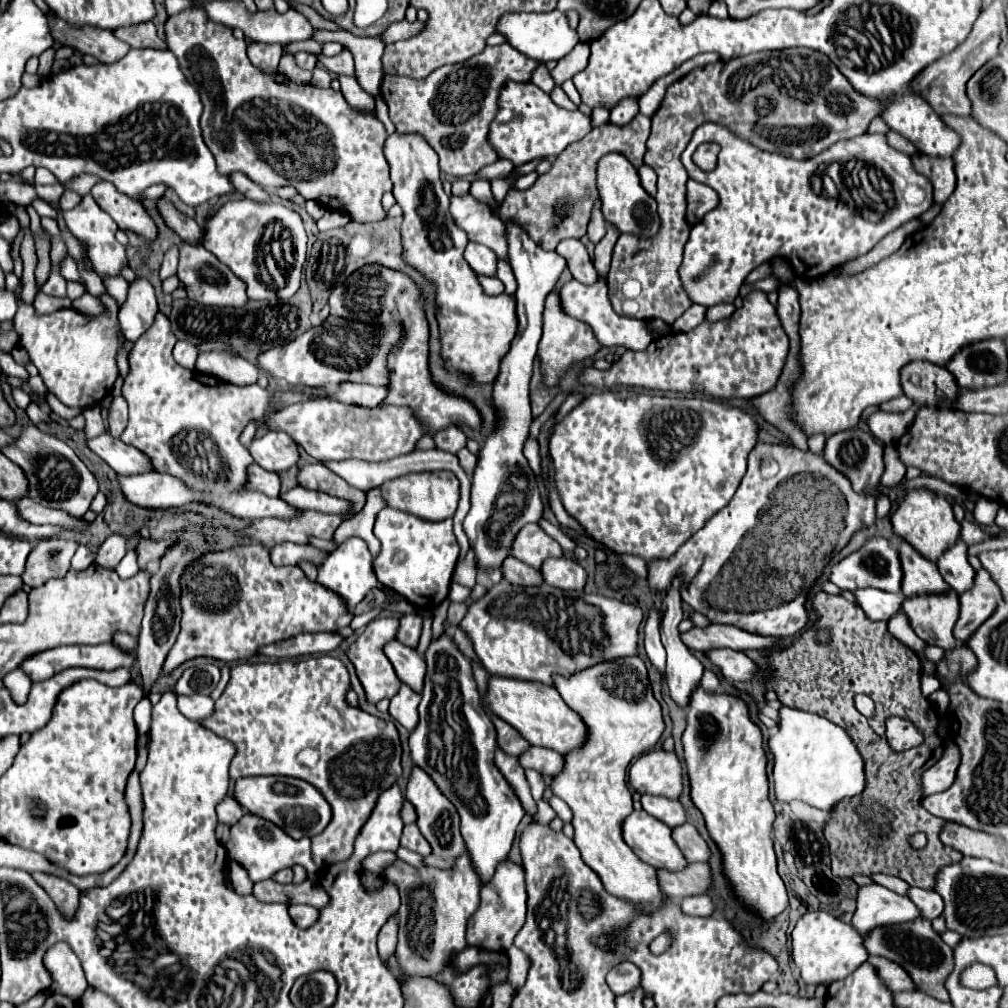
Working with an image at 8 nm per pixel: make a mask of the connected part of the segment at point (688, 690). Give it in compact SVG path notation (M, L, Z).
M674 580L674 586L668 590L668 596L664 598L662 604L662 624L660 624L660 634L662 634L662 644L668 652L668 686L670 686L670 696L676 704L680 706L688 706L688 698L692 694L692 690L698 686L700 676L704 672L704 666L700 664L700 660L686 648L682 646L682 638L680 638L680 630L678 624L682 622L682 600L678 594L678 586L680 582Z

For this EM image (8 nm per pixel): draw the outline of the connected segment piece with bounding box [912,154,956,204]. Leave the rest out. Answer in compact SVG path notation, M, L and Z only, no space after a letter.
M924 154L912 156L912 166L918 174L926 176L934 188L934 200L944 204L956 186L956 174L952 158L930 158Z

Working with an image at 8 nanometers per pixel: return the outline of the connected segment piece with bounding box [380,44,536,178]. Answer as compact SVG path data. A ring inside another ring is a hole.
M510 44L488 46L468 62L448 64L424 80L406 76L384 76L380 94L390 110L390 120L398 132L418 132L440 156L440 170L456 178L476 174L480 168L498 160L486 142L488 126L498 110L498 90L502 82L526 82L536 68L532 58L514 50Z

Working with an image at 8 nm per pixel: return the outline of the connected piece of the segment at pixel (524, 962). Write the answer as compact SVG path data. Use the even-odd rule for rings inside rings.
M512 946L508 952L510 964L508 964L508 982L510 986L514 986L514 990L520 990L526 982L526 974L528 974L528 958L522 950L518 950L516 946Z

